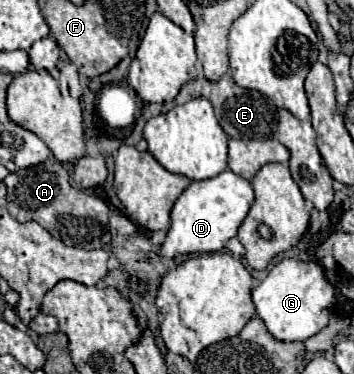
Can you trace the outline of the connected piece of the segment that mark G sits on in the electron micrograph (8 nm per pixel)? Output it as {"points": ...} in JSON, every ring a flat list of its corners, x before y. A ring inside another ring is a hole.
{"points":[[286,258,278,262,268,276,252,290,252,302,266,330,280,342,308,340,318,334,330,320,330,308,334,306,336,288,324,278,318,262,298,262]]}

